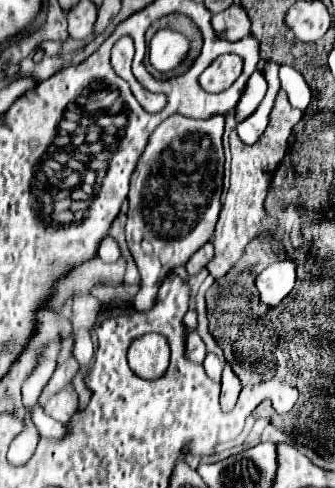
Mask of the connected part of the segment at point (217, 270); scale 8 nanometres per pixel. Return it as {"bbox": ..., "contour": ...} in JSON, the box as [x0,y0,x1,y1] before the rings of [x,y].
{"bbox":[206,89,302,279],"contour":[[[280,89],[272,115],[270,115],[270,125],[266,129],[266,133],[262,135],[262,139],[248,147],[242,145],[242,141],[236,137],[236,133],[230,135],[230,149],[232,149],[232,175],[230,175],[230,189],[226,193],[224,199],[224,207],[220,211],[220,219],[216,225],[216,233],[212,239],[214,245],[214,259],[206,265],[206,269],[210,271],[210,275],[214,279],[224,277],[232,265],[240,259],[240,255],[244,253],[244,247],[260,233],[260,231],[270,231],[274,227],[274,221],[266,217],[264,211],[264,199],[270,187],[270,181],[274,177],[274,171],[278,169],[278,165],[282,163],[286,151],[288,151],[288,137],[292,133],[292,127],[302,119],[302,111],[294,109],[288,103],[286,92]]]}

